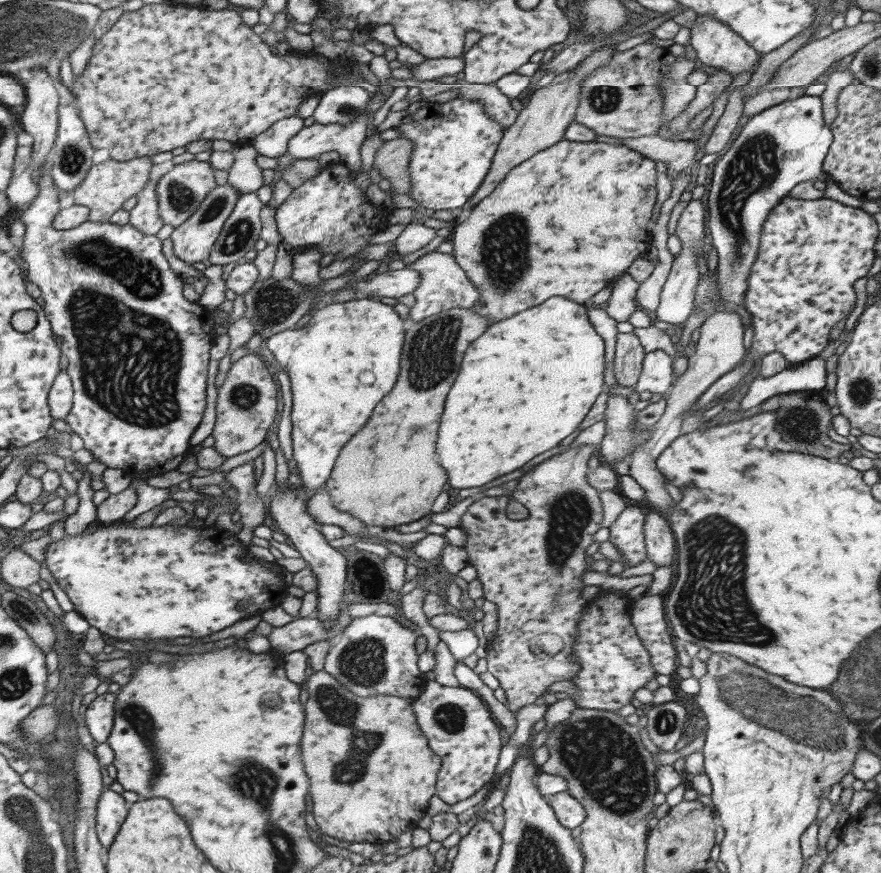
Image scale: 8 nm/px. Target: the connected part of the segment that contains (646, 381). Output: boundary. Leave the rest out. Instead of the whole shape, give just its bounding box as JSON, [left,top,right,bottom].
[635,349,673,393]

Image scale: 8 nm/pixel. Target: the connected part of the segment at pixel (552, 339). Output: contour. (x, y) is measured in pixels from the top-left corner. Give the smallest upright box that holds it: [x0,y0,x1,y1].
[438,296,605,490]

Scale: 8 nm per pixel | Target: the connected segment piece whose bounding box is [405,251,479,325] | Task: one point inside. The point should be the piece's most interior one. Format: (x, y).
(444, 285)

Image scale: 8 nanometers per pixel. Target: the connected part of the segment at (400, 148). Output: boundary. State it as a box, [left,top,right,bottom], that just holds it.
[373,137,413,194]

